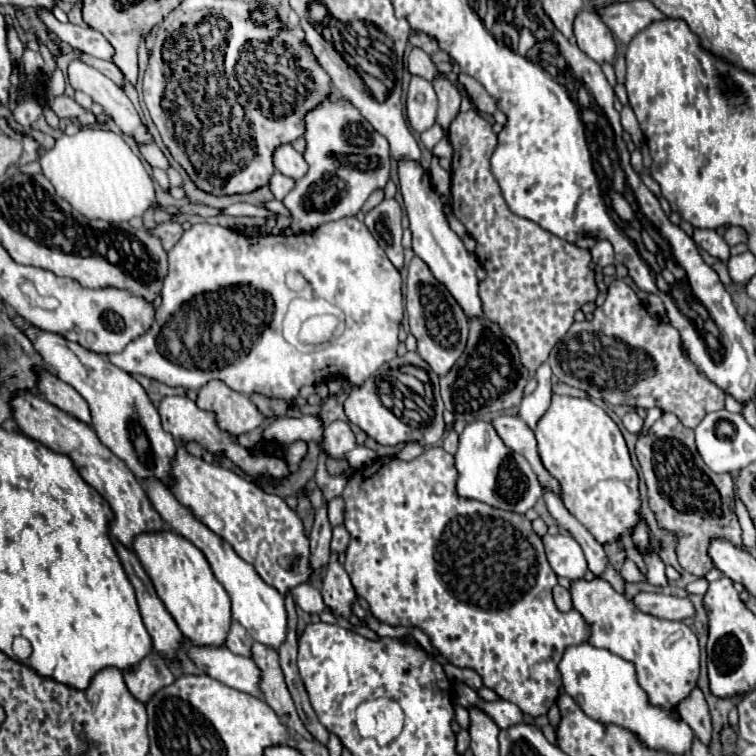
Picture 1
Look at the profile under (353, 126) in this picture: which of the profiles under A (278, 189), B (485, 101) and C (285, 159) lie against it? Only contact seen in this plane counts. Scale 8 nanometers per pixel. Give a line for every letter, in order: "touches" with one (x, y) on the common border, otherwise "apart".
A: touches (290, 191)
B: apart
C: touches (308, 167)

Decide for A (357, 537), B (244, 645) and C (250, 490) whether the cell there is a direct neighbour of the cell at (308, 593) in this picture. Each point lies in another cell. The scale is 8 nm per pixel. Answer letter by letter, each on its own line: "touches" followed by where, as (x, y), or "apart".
A: apart
B: apart
C: touches (300, 585)

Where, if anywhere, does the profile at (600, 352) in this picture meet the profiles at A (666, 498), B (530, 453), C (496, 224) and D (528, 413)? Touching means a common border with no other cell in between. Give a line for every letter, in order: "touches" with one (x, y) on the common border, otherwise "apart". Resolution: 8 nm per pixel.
A: touches (679, 419)
B: apart
C: touches (558, 341)
D: touches (550, 370)

